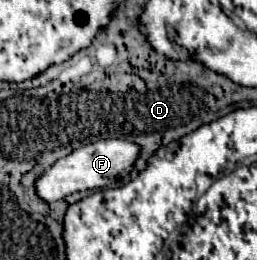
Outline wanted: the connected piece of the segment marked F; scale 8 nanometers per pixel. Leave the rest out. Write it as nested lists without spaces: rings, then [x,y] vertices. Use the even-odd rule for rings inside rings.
[[[105,139],[105,141],[85,145],[77,151],[73,151],[71,155],[59,159],[57,163],[53,163],[49,167],[49,171],[45,171],[45,175],[41,175],[41,179],[37,179],[37,183],[35,183],[37,197],[51,203],[51,201],[59,201],[77,191],[93,191],[93,189],[113,185],[129,175],[129,171],[133,169],[133,165],[137,161],[137,155],[139,155],[139,147],[135,143],[129,143],[123,139]]]

